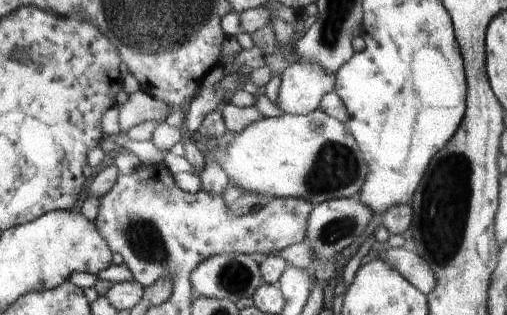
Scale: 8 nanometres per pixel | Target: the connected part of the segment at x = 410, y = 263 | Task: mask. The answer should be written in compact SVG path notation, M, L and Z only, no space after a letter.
M389 248L381 253L392 269L396 269L404 279L407 279L420 293L428 295L436 287L436 277L425 259L404 248Z

